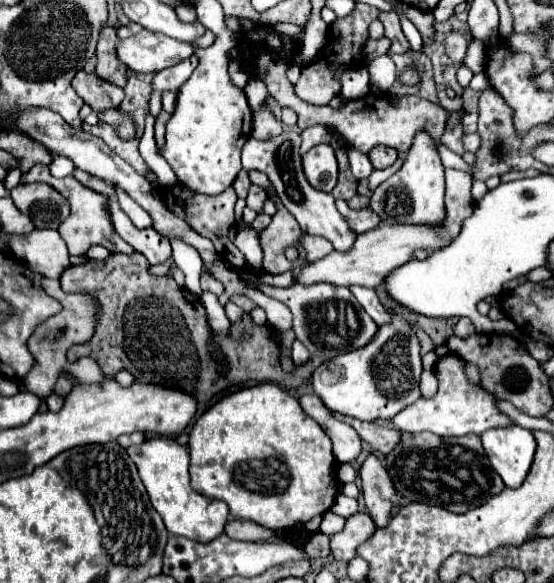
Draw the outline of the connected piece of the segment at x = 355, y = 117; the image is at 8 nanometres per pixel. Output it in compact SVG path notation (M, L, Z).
M288 62L284 66L274 66L272 72L268 72L268 76L264 78L268 92L280 102L282 108L292 108L298 114L298 126L304 130L312 124L322 124L322 126L330 126L330 130L338 136L342 136L346 142L346 146L352 146L364 154L368 154L374 146L384 144L384 146L392 146L398 152L408 152L412 146L412 140L418 132L426 132L430 134L436 142L440 140L440 136L446 130L446 122L448 122L448 110L442 108L440 104L434 104L430 100L424 100L420 96L402 96L396 104L390 100L390 96L374 96L370 94L368 98L360 98L360 100L352 100L346 102L344 108L340 110L332 110L330 106L314 106L308 104L304 100L300 100L294 92L294 84L290 84L286 80L284 70L288 68Z

